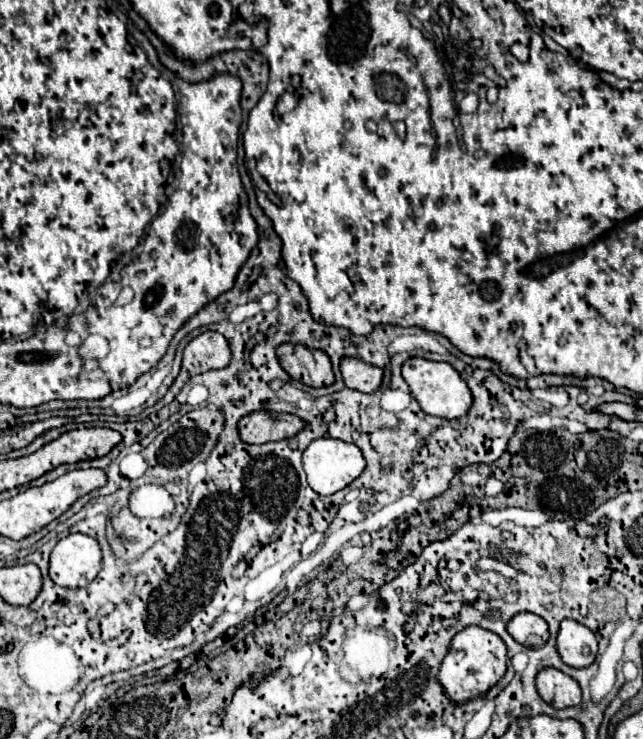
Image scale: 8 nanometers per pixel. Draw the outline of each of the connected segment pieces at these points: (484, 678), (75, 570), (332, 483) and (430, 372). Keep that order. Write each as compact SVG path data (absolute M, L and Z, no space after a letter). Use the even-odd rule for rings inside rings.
M467 626L453 638L451 648L437 674L437 680L443 684L451 700L467 702L495 686L503 678L505 670L507 670L507 646L501 640L501 636L481 626Z
M69 534L59 540L49 558L49 578L61 588L87 586L101 568L99 542L87 534Z
M317 438L303 452L303 468L307 472L307 482L317 494L335 494L351 484L365 468L365 458L355 444L347 444L343 440L333 438Z
M413 356L403 364L403 378L411 388L411 396L419 402L425 414L435 414L443 418L461 418L467 414L467 408L471 406L471 392L465 380L447 362L433 362L433 360Z

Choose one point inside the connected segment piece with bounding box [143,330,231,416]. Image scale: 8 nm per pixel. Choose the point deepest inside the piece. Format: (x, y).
(209, 350)

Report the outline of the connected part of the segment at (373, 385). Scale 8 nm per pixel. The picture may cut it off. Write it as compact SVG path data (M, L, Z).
M343 358L341 374L343 374L345 386L359 390L359 392L375 392L383 378L381 368L375 368L359 358Z

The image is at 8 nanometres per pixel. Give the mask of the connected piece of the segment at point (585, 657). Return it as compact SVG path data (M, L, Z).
M563 620L557 636L557 652L567 666L591 666L597 656L597 638L587 626L575 620Z

